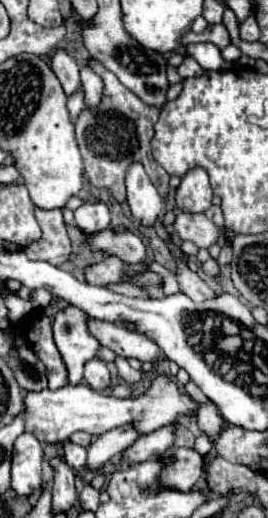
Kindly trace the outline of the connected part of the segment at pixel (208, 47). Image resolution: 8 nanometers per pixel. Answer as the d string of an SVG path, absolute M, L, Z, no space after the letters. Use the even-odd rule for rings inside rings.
M196 43L196 45L188 45L186 47L186 53L190 57L194 57L198 61L198 65L202 69L212 69L212 71L218 71L218 69L226 69L228 63L224 61L220 49L212 43Z

